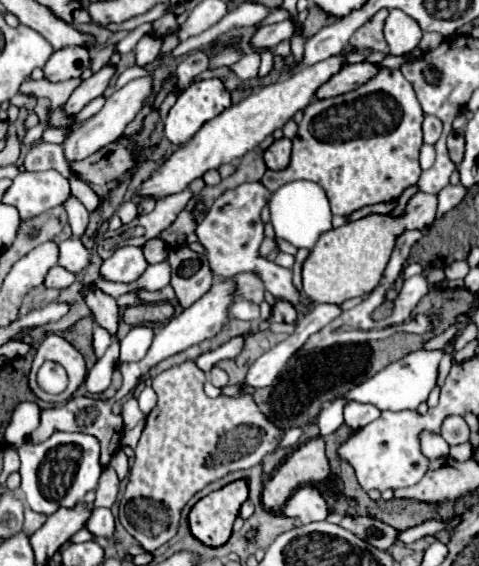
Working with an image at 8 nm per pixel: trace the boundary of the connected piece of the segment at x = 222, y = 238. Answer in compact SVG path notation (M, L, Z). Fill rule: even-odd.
M260 181L242 183L234 189L228 189L214 201L214 205L206 213L206 217L196 225L196 237L206 251L206 257L210 261L210 269L214 275L222 275L224 279L228 279L238 273L254 271L262 277L266 291L270 291L276 299L292 303L300 315L308 315L316 303L294 287L292 271L284 269L268 259L258 257L258 247L264 239L264 223L260 219L260 211L270 201L270 195L272 193Z

